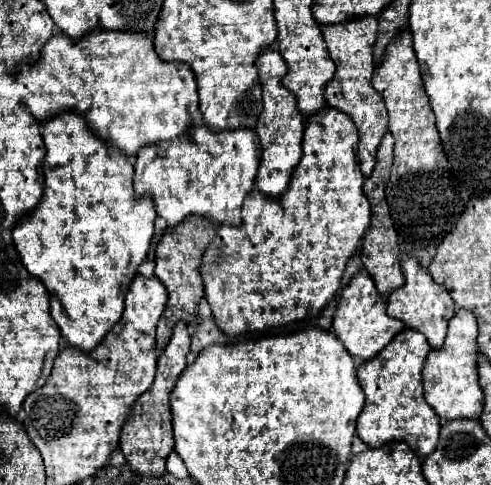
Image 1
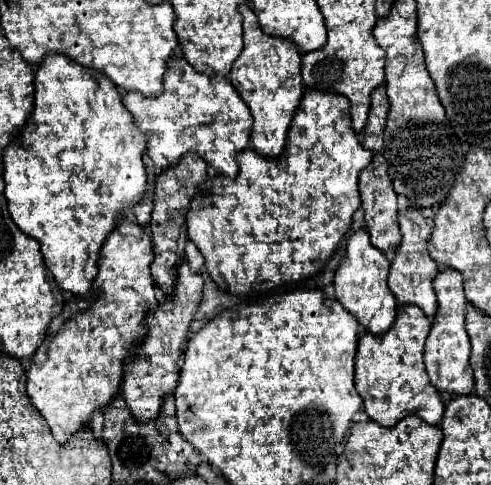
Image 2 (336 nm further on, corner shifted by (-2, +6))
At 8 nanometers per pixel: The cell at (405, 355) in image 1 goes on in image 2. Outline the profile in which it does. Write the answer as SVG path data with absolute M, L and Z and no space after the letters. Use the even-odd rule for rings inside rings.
M398 304L396 320L384 334L362 332L356 352L356 390L364 400L370 420L382 426L394 426L402 418L416 414L436 426L442 420L444 404L440 392L430 384L424 368L424 342L430 332L430 320L416 304Z

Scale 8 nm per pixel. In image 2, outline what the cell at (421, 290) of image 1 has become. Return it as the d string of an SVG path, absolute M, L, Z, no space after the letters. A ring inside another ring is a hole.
M408 206L408 208L400 210L400 232L402 232L402 242L396 248L394 258L392 258L388 286L398 302L418 304L424 310L424 314L428 318L432 318L436 314L436 308L438 308L436 294L432 288L432 280L438 274L438 264L430 258L428 246L426 246L426 240L432 232L432 226L428 224L428 220L422 216L420 210L416 210L414 206Z

